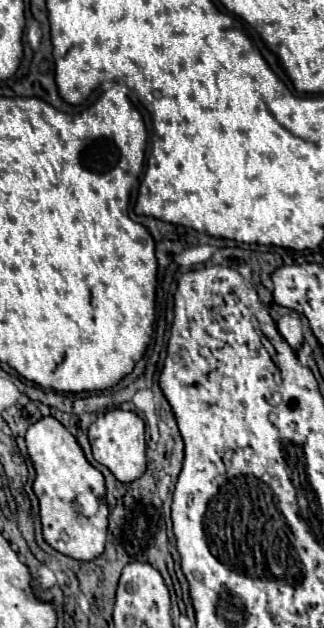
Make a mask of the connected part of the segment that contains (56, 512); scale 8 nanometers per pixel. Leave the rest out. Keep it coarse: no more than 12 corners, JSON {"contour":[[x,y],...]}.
{"contour":[[54,417],[26,431],[44,541],[104,551],[104,477]]}

